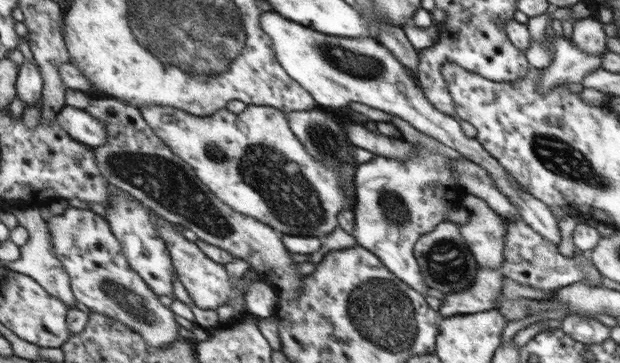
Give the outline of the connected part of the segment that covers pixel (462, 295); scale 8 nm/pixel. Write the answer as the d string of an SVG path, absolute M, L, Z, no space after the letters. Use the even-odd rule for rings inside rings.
M477 266L472 285L466 290L446 295L438 314L446 319L494 309L492 303L502 287L503 277L498 268Z

